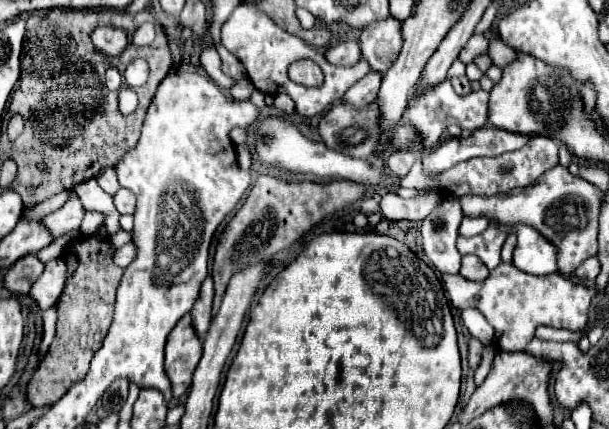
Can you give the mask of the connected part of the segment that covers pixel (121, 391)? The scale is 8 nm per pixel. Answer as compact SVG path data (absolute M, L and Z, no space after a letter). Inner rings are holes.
M115 379L109 385L107 393L103 393L103 397L101 397L103 409L107 409L107 411L119 411L121 405L125 403L125 399L127 399L127 391L129 391L129 381Z

